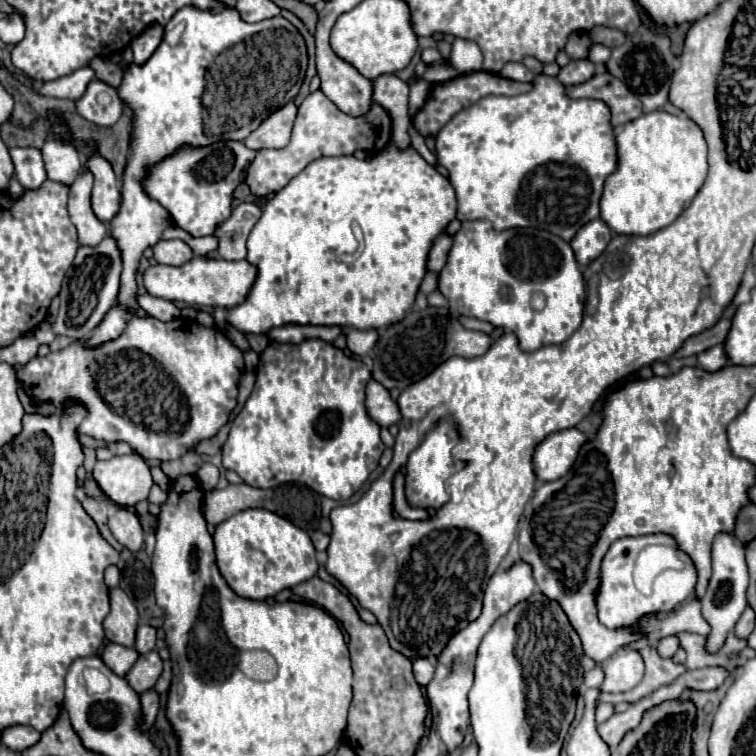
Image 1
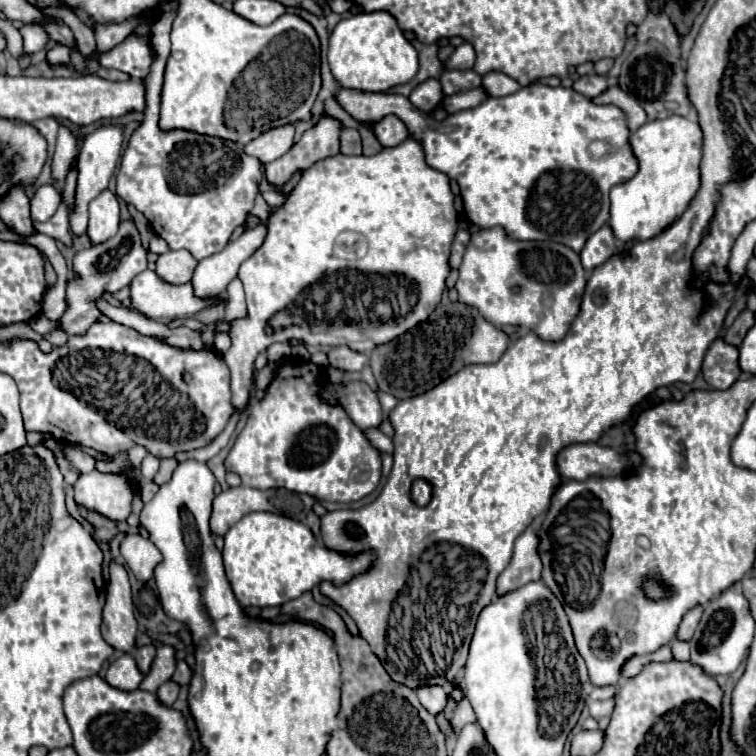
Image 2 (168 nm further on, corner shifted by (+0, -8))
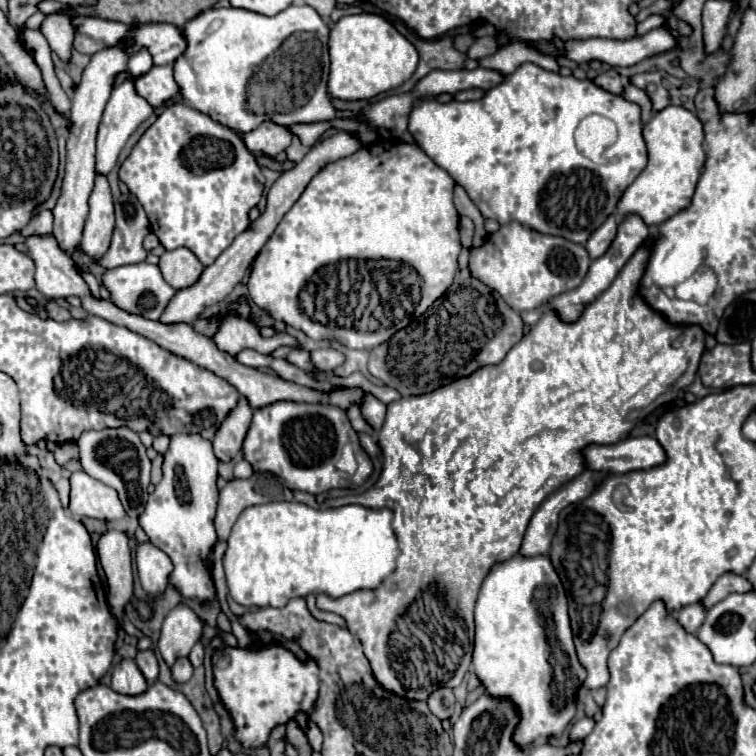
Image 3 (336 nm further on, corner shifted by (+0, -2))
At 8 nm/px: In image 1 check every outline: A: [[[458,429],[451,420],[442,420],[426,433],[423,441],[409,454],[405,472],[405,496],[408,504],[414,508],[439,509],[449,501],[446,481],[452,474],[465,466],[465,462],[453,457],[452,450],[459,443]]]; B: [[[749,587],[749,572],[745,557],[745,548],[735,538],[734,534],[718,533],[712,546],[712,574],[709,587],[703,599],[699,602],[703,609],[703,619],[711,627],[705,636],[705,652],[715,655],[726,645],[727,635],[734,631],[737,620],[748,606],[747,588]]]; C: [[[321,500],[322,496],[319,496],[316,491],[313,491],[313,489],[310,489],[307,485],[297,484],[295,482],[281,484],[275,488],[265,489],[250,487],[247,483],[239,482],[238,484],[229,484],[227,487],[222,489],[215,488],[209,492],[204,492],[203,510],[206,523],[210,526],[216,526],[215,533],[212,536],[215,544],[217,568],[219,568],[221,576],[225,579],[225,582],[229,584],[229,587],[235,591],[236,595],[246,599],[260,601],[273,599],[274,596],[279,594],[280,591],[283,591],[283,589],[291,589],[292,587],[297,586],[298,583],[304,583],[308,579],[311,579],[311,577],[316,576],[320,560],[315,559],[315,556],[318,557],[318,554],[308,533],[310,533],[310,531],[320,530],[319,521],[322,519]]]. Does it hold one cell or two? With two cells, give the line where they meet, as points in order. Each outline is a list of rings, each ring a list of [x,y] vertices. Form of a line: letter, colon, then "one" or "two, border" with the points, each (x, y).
A: one
B: one
C: two, border (215, 525), (244, 508), (264, 507), (293, 522), (307, 533)

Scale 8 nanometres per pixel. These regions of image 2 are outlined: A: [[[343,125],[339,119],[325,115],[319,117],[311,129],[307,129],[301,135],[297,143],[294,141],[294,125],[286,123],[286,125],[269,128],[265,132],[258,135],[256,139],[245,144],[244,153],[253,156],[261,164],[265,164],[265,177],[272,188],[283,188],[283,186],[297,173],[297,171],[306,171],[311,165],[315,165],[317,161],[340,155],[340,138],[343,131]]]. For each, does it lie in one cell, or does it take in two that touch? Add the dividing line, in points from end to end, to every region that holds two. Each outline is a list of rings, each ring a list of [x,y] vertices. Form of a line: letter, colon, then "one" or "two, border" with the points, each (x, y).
A: two, border (294, 144), (279, 158), (265, 164)

